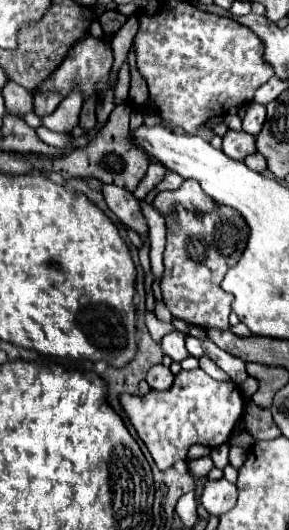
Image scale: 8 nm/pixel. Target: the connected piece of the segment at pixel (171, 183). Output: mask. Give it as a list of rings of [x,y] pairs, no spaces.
[[[170,170],[166,171],[164,179],[162,179],[162,181],[160,181],[160,183],[158,183],[158,185],[156,185],[148,195],[146,195],[146,201],[152,203],[154,197],[156,197],[160,191],[164,191],[164,189],[178,189],[178,187],[182,185],[182,181],[184,181],[184,179],[182,179],[182,177],[177,173]]]

